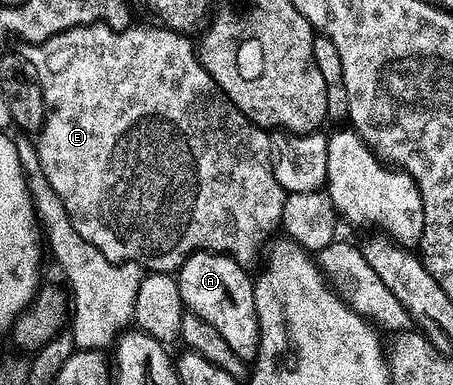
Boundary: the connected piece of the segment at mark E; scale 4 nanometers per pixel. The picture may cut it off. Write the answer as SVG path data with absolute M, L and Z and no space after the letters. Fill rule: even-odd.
M106 22L77 24L75 28L64 30L42 44L30 42L25 45L27 47L26 52L24 51L25 63L32 69L33 75L42 86L42 97L46 107L42 127L36 136L37 167L42 168L43 174L46 175L43 176L45 183L49 184L50 189L60 198L76 234L92 242L92 246L96 246L96 250L100 250L100 254L104 254L104 258L108 258L113 264L141 264L146 270L173 273L182 267L187 256L205 250L225 252L236 263L250 266L257 258L258 251L260 256L264 245L275 235L273 232L279 231L284 202L288 195L274 173L276 152L273 147L270 149L271 133L267 129L259 128L226 97L221 86L202 64L195 41L190 41L189 35L175 32L174 29L165 26L134 27L111 28Z

